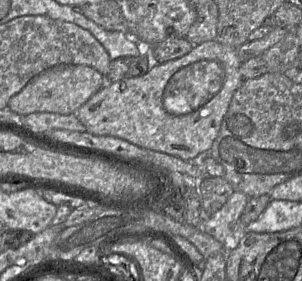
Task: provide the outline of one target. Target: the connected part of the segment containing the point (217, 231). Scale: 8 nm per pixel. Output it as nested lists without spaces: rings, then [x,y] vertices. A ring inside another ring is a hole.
[[[234,191],[226,203],[203,222],[203,230],[221,242],[226,252],[234,248],[247,232],[246,226],[240,225],[239,218],[248,200],[249,197],[246,194]]]

